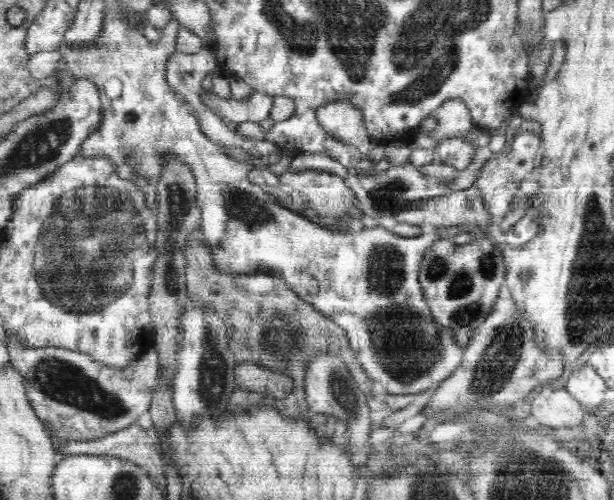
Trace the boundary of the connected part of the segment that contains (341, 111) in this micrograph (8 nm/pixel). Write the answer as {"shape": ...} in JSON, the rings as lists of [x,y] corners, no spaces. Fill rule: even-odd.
{"shape":[[[347,100],[323,104],[321,108],[317,108],[316,115],[325,131],[355,146],[364,155],[376,147],[376,142],[365,130],[364,116],[361,111],[349,104]]]}

